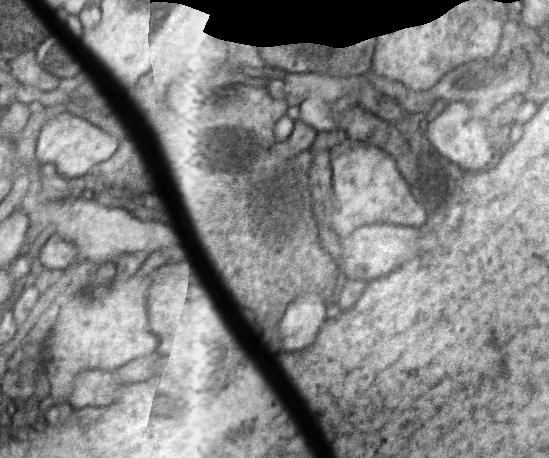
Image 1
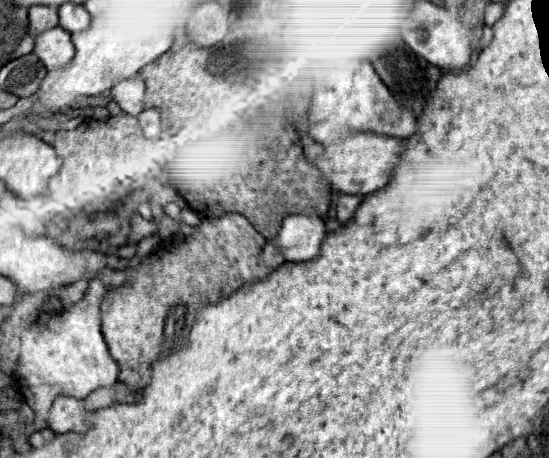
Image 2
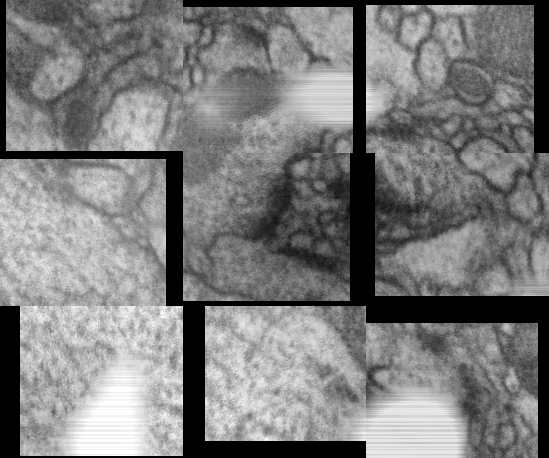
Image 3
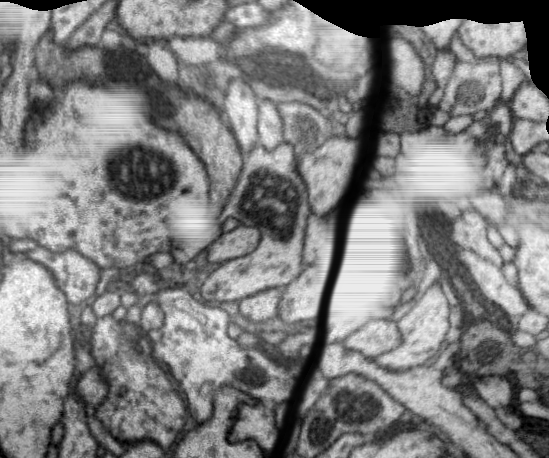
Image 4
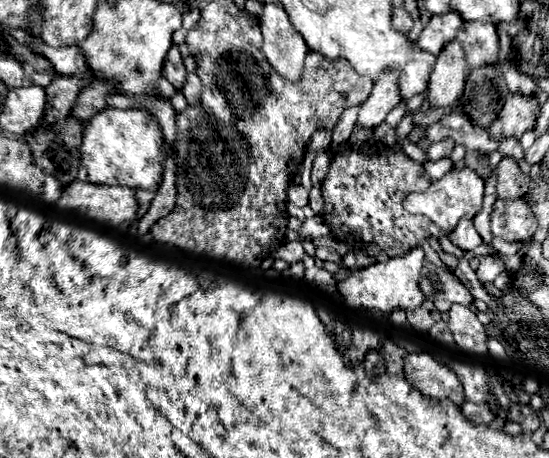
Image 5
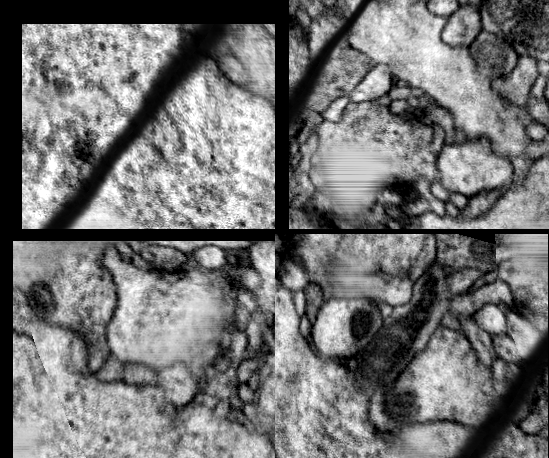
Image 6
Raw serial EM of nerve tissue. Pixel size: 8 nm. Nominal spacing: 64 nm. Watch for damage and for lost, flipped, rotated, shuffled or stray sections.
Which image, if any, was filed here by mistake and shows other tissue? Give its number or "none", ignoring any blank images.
4

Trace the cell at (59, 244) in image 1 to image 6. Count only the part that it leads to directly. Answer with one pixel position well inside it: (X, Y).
(210, 257)

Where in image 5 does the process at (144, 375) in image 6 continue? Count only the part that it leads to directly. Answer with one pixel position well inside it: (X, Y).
(394, 358)

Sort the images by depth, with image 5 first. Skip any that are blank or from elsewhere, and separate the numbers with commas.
5, 3, 1, 2, 6

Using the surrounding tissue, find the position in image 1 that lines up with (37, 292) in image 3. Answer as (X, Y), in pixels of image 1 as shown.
(449, 368)

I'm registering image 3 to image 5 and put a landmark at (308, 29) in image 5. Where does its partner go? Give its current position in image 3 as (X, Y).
(310, 39)

